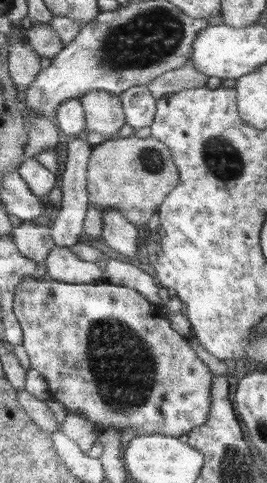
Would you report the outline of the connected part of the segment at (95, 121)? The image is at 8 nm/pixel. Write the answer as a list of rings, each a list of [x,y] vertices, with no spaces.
[[[91,90],[87,95],[80,97],[87,114],[88,130],[98,133],[106,140],[118,138],[120,128],[127,123],[125,110],[118,99],[113,99],[105,90]]]

